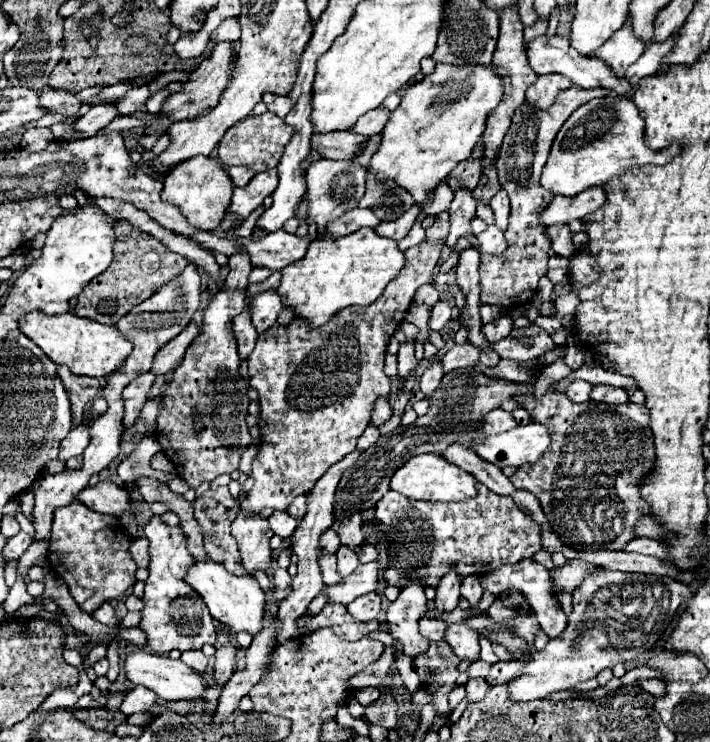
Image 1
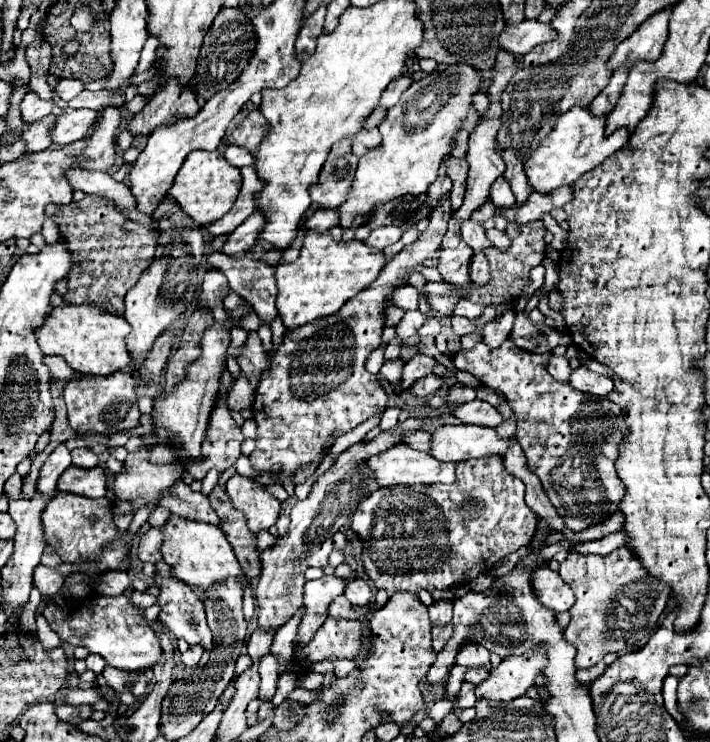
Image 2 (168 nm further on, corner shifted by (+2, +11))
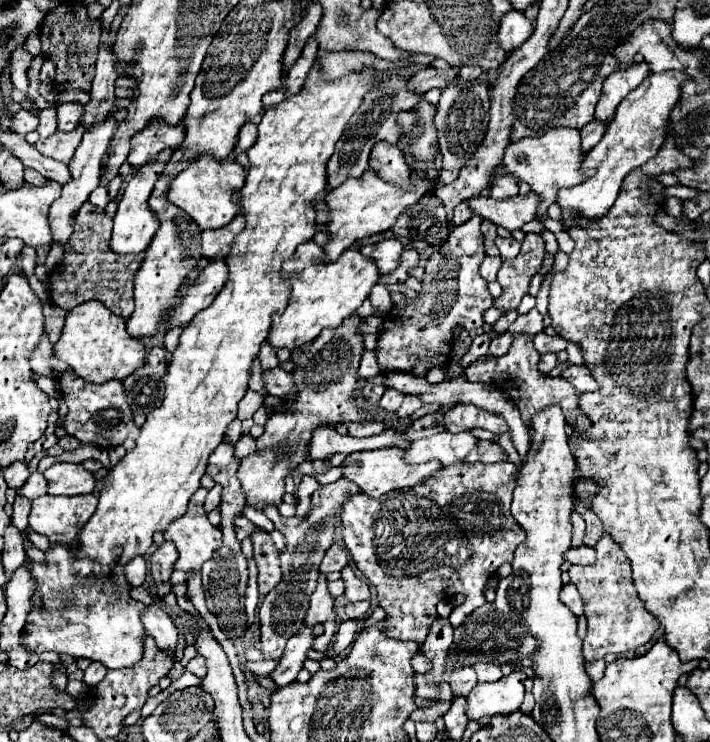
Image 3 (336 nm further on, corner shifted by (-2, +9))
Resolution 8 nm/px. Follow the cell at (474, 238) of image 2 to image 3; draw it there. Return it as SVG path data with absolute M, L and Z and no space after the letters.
M485 255L483 263L481 263L481 277L485 281L495 281L499 267L501 267L501 257L489 257L489 255Z

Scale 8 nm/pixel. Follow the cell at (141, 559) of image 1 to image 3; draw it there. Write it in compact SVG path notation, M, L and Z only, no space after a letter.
M167 541L161 547L157 547L155 553L149 559L149 563L151 563L151 575L155 579L157 597L159 599L163 599L171 591L169 577L173 573L173 563L177 561L177 557L179 557L179 553L175 551L175 545Z

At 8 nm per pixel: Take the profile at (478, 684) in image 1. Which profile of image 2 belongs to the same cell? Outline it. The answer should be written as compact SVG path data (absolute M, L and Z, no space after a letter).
M463 683L461 685L461 691L459 691L459 707L461 709L467 709L467 707L473 707L477 701L477 695L475 695L475 685L473 683Z

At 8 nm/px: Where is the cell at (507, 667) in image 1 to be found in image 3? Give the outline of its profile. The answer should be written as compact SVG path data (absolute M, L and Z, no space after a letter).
M461 667L461 669L455 669L455 671L447 677L447 683L451 685L453 695L465 697L465 695L469 695L469 691L477 685L477 677L475 677L473 667Z

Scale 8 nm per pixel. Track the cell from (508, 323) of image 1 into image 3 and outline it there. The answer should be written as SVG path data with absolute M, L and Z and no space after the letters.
M503 333L503 335L499 335L497 339L491 341L489 355L493 355L493 357L501 357L501 355L505 355L505 353L509 351L511 341L513 341L513 335L511 335L511 333Z

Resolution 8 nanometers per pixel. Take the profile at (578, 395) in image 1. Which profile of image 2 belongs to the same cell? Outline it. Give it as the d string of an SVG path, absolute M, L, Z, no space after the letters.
M551 357L551 363L547 365L547 371L557 379L557 381L561 381L561 383L567 383L569 381L569 377L571 377L571 373L573 373L573 367L569 365L569 361L567 361L567 357Z

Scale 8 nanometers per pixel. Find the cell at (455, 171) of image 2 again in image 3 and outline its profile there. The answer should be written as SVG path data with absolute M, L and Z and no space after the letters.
M461 201L455 209L453 209L453 219L451 219L451 225L463 225L471 219L471 209L467 207L465 201Z

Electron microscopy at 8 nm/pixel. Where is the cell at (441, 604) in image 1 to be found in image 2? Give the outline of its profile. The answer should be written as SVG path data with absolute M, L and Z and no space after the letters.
M439 599L439 601L433 601L433 605L429 605L429 617L439 625L445 625L451 621L451 611L453 611L451 599Z

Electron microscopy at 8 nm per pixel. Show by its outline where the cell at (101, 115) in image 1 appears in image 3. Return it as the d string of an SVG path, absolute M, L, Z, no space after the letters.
M81 127L73 129L71 133L61 133L61 131L57 131L55 135L51 135L51 137L47 137L47 139L39 139L39 141L35 143L35 149L37 149L41 155L51 157L51 159L61 161L61 163L67 165L67 163L71 161L73 153L75 153L77 145L81 143L81 139L83 139L83 129L81 129Z

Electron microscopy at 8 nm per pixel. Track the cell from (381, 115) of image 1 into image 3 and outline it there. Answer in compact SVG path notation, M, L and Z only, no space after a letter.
M431 65L431 67L427 67L427 69L419 69L419 71L411 77L409 85L411 85L413 89L417 89L419 93L427 93L429 89L443 89L443 87L451 85L457 77L459 77L459 67L451 67L451 69L443 71L443 69L435 69L435 67Z

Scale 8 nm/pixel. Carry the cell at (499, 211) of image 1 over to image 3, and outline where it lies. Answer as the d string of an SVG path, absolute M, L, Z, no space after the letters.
M509 175L499 177L497 183L493 183L493 187L489 191L489 195L493 199L507 199L507 197L513 197L517 193L519 193L519 183L513 177L509 177Z

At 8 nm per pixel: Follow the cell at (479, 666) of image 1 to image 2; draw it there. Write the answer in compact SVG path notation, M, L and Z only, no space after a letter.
M455 665L455 667L453 667L451 677L449 677L449 685L447 685L447 689L445 689L447 695L457 695L457 691L459 691L459 687L461 687L461 683L463 683L465 673L467 673L467 667L461 667L461 665Z

